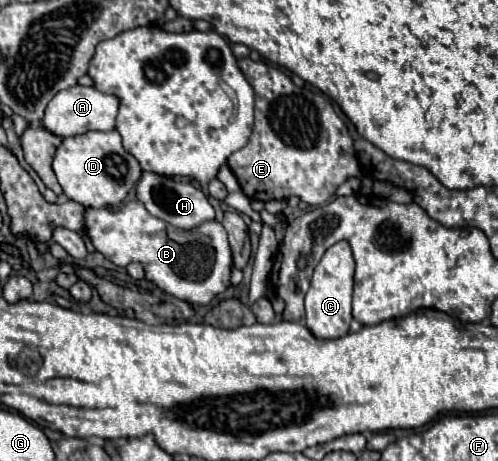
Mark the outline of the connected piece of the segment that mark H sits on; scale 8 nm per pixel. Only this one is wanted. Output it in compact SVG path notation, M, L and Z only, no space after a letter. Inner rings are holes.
M153 171L141 173L141 179L137 183L137 199L145 205L145 209L153 217L159 217L159 219L163 219L179 229L193 229L193 227L201 225L203 221L215 219L215 209L209 203L207 195L199 187L195 187L191 181L169 179L165 175L159 175Z

